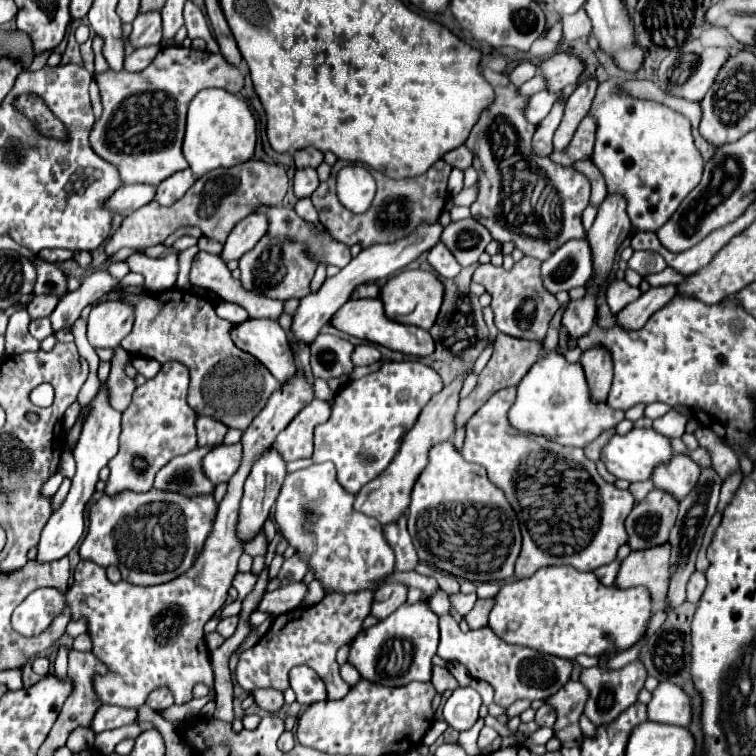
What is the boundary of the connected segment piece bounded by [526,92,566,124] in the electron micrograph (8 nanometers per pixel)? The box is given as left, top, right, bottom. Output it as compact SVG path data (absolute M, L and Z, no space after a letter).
M538 92L538 94L534 94L530 98L530 102L528 102L528 108L526 108L528 122L540 124L548 116L548 112L552 110L552 106L558 100L564 100L566 102L566 98L564 98L562 92L556 92L556 94L552 94L552 92Z

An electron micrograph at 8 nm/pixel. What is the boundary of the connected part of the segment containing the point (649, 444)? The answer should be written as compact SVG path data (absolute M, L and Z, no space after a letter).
M632 428L626 434L614 434L608 444L602 448L600 460L618 478L624 478L628 482L640 482L648 480L652 476L652 470L656 464L664 464L672 458L672 448L670 448L670 438L654 432L654 428Z

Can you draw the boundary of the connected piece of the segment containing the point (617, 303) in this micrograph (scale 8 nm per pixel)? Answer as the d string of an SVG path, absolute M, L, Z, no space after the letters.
M610 280L606 286L606 302L612 310L612 314L618 314L620 310L624 310L630 302L640 298L640 288L630 286L624 280Z

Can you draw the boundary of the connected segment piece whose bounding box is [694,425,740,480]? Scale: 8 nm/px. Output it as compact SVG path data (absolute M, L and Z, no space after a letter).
M699 425L694 435L699 445L709 451L713 468L722 480L732 474L734 470L740 468L739 459L735 452L724 445L722 440L710 428Z

